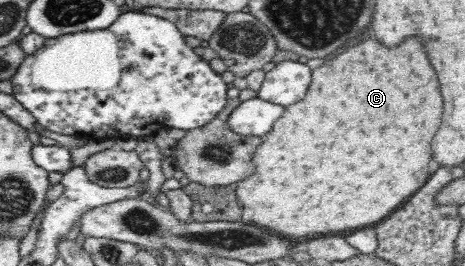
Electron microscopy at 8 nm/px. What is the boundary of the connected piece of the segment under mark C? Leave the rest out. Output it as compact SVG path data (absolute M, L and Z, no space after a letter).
M365 38L357 42L355 46L345 48L337 56L329 58L323 68L315 68L312 72L313 80L307 90L307 96L301 102L295 102L291 106L285 107L283 116L275 122L271 134L265 136L265 142L255 150L255 172L237 184L234 190L234 201L239 210L251 208L253 210L251 223L262 229L269 228L270 232L285 239L299 239L308 241L313 238L325 237L325 234L340 235L340 232L353 232L359 228L365 228L369 224L375 226L375 222L382 221L393 211L396 211L401 204L415 192L419 190L429 176L429 162L431 162L431 138L435 136L439 124L441 124L441 114L443 114L443 98L439 92L439 82L433 66L429 64L425 56L425 48L417 38L405 38L399 46L387 48L375 38Z

